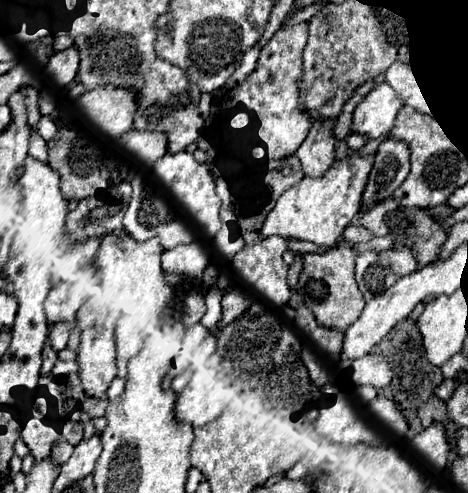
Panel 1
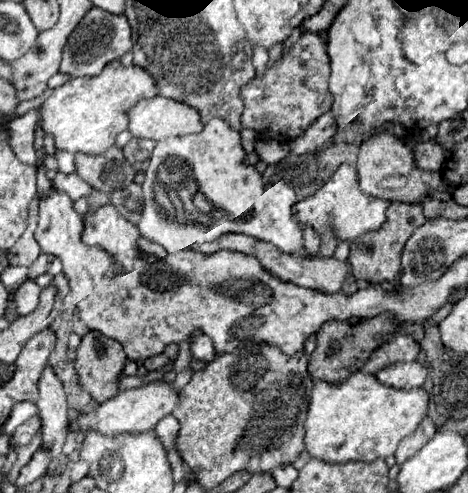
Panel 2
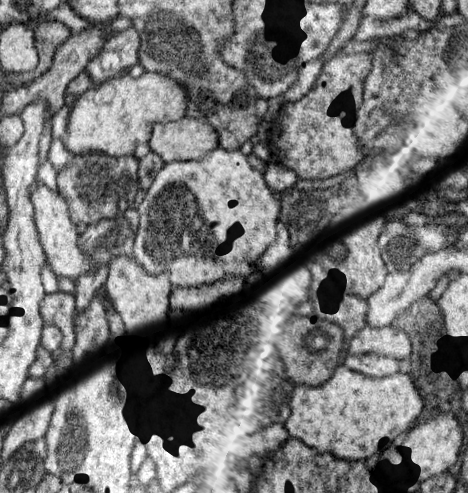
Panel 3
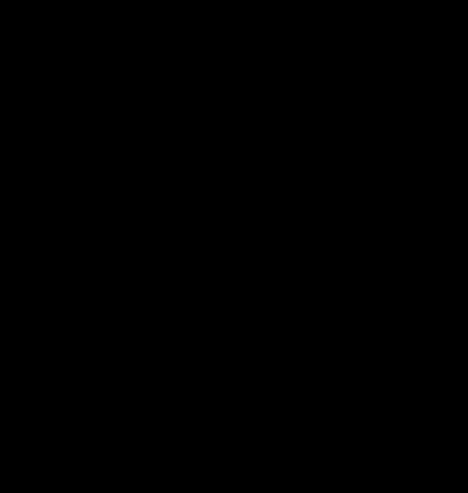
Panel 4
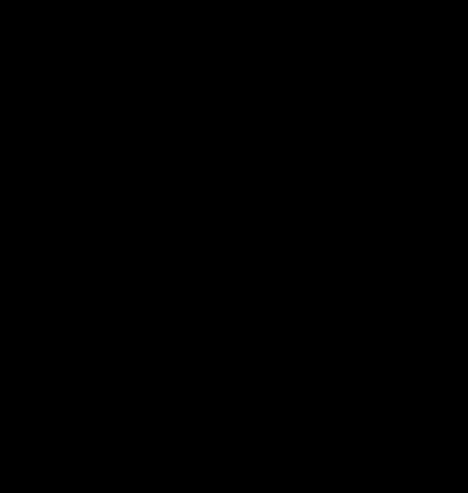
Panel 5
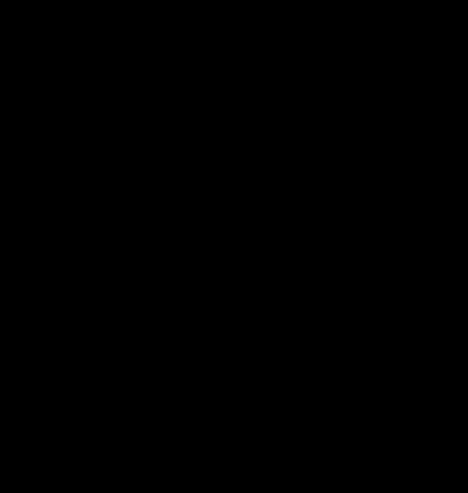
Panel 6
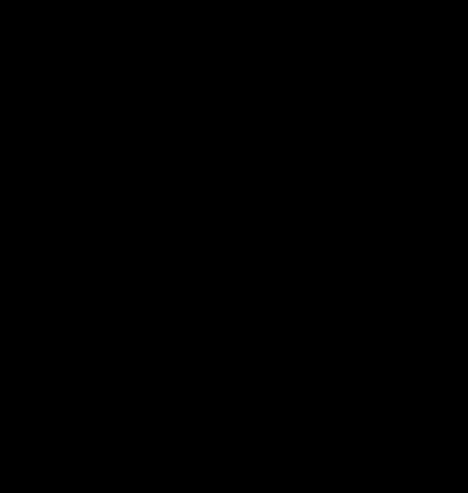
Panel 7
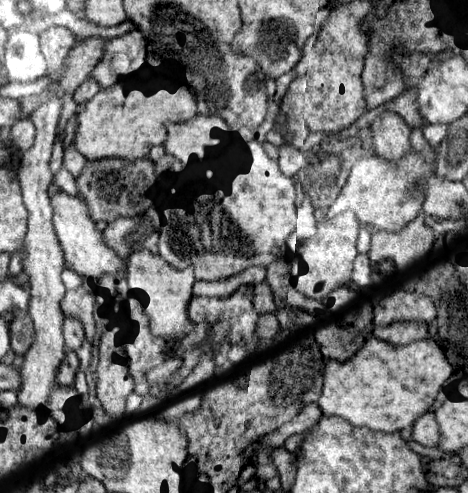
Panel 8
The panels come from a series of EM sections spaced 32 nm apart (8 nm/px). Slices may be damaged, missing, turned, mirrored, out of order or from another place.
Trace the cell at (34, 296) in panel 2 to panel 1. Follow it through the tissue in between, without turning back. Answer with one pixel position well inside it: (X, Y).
(60, 333)

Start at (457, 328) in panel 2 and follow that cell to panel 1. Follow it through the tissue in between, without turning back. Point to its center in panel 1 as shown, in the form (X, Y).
(446, 322)

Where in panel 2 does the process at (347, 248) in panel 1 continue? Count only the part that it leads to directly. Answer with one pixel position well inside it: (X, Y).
(376, 257)

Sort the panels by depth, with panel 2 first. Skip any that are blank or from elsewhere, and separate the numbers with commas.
2, 8, 3, 1

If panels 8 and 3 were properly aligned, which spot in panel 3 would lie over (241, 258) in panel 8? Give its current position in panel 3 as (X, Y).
(219, 269)

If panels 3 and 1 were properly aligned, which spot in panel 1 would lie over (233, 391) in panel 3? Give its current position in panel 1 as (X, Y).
(261, 391)

